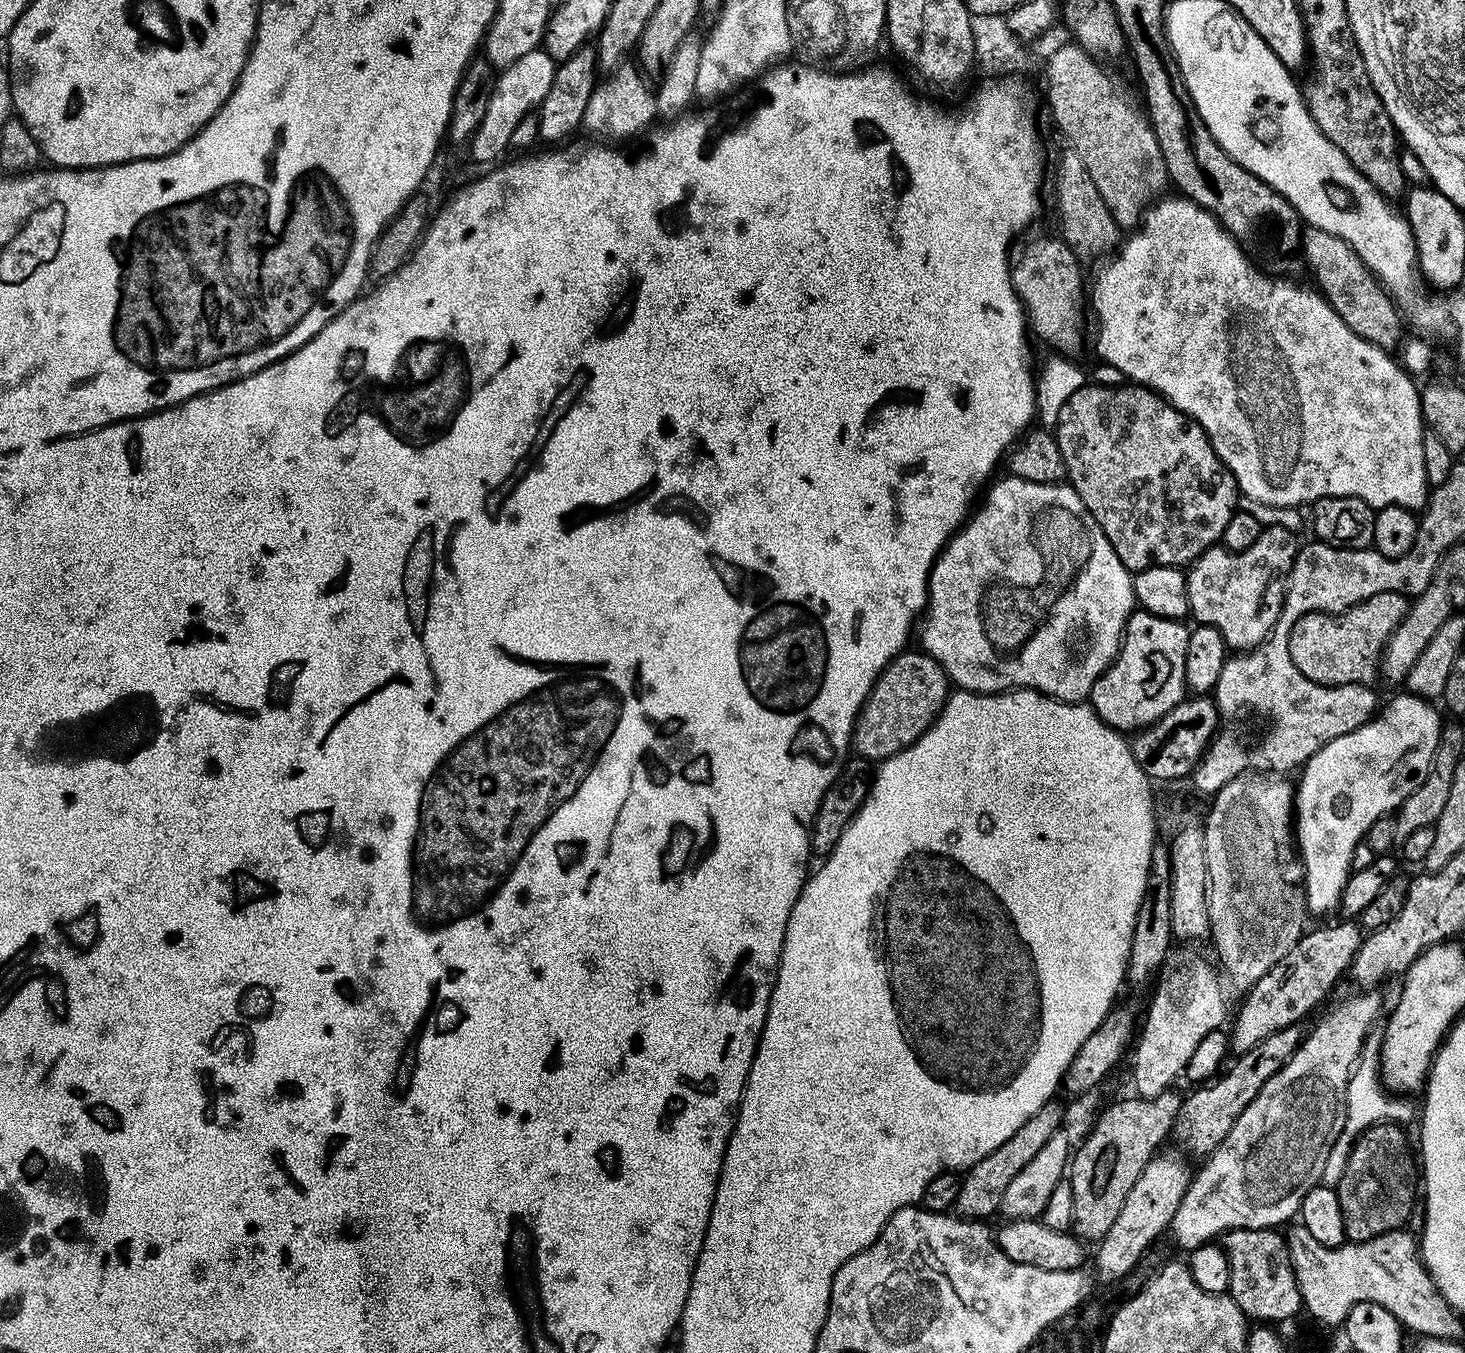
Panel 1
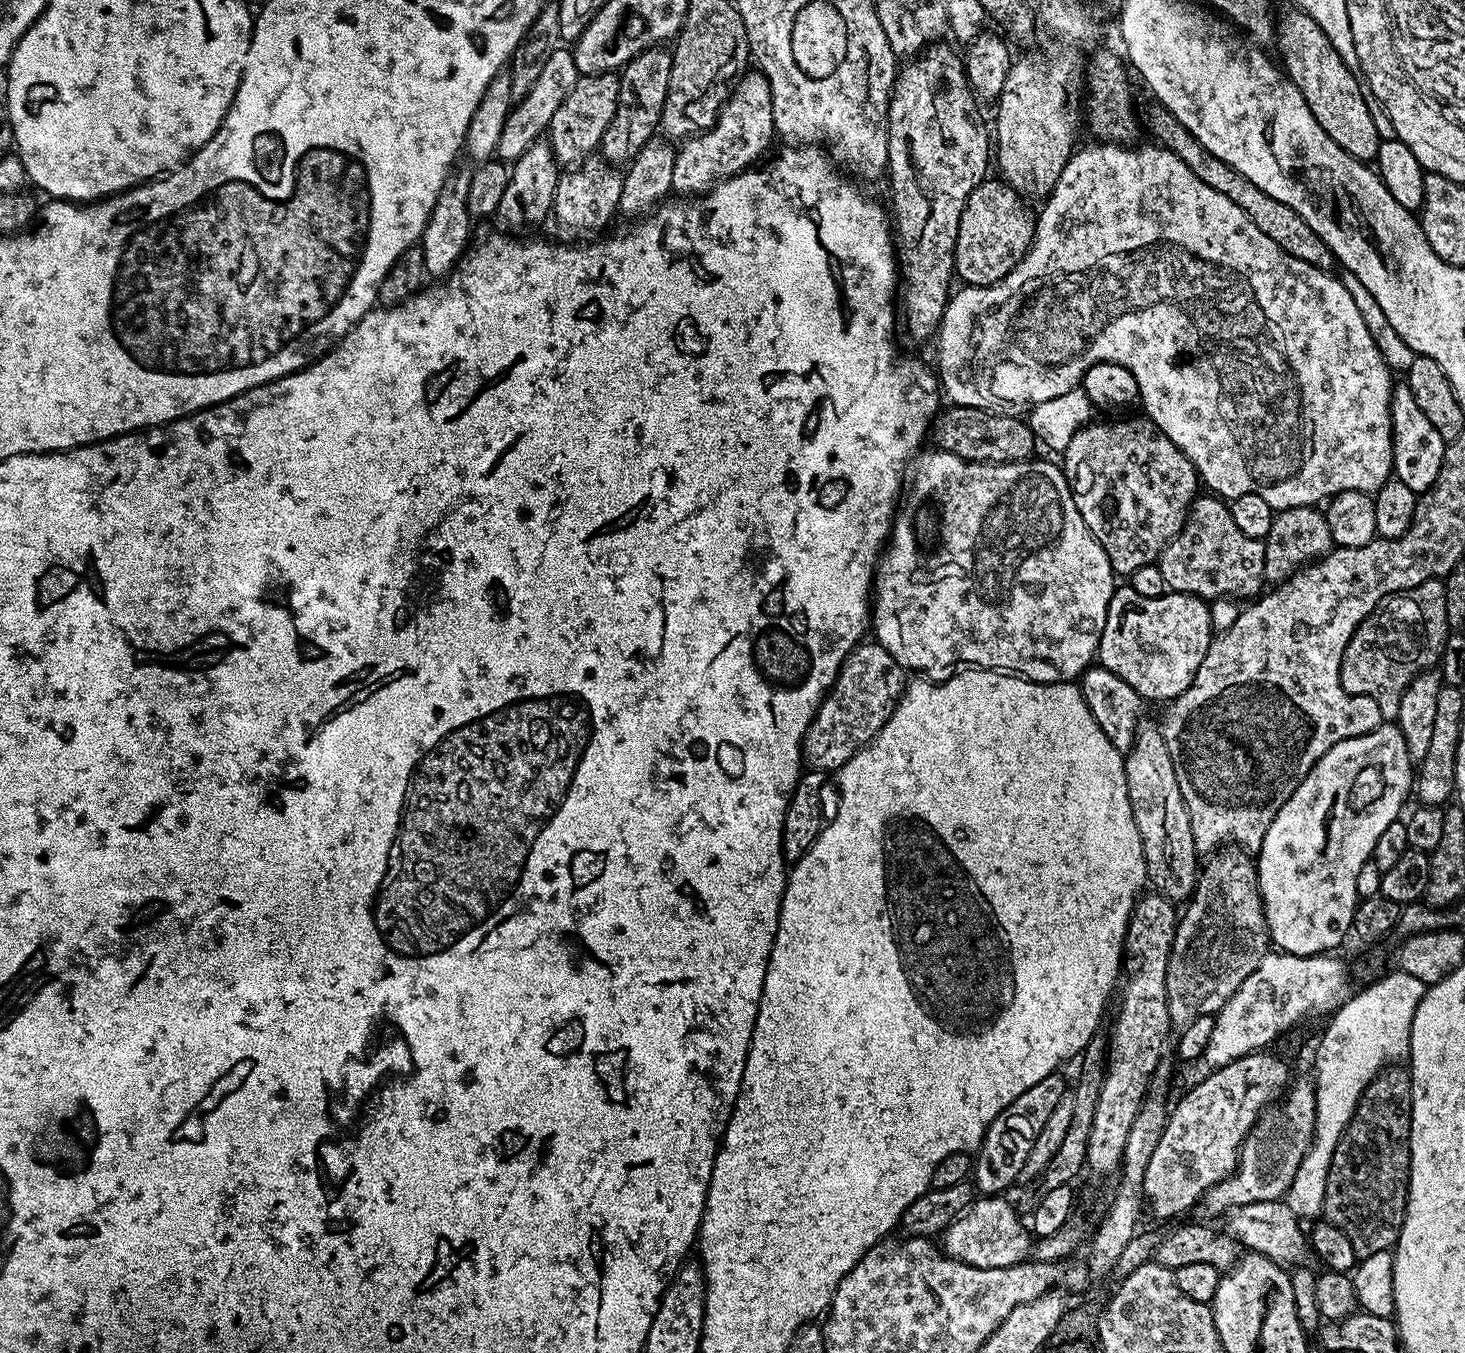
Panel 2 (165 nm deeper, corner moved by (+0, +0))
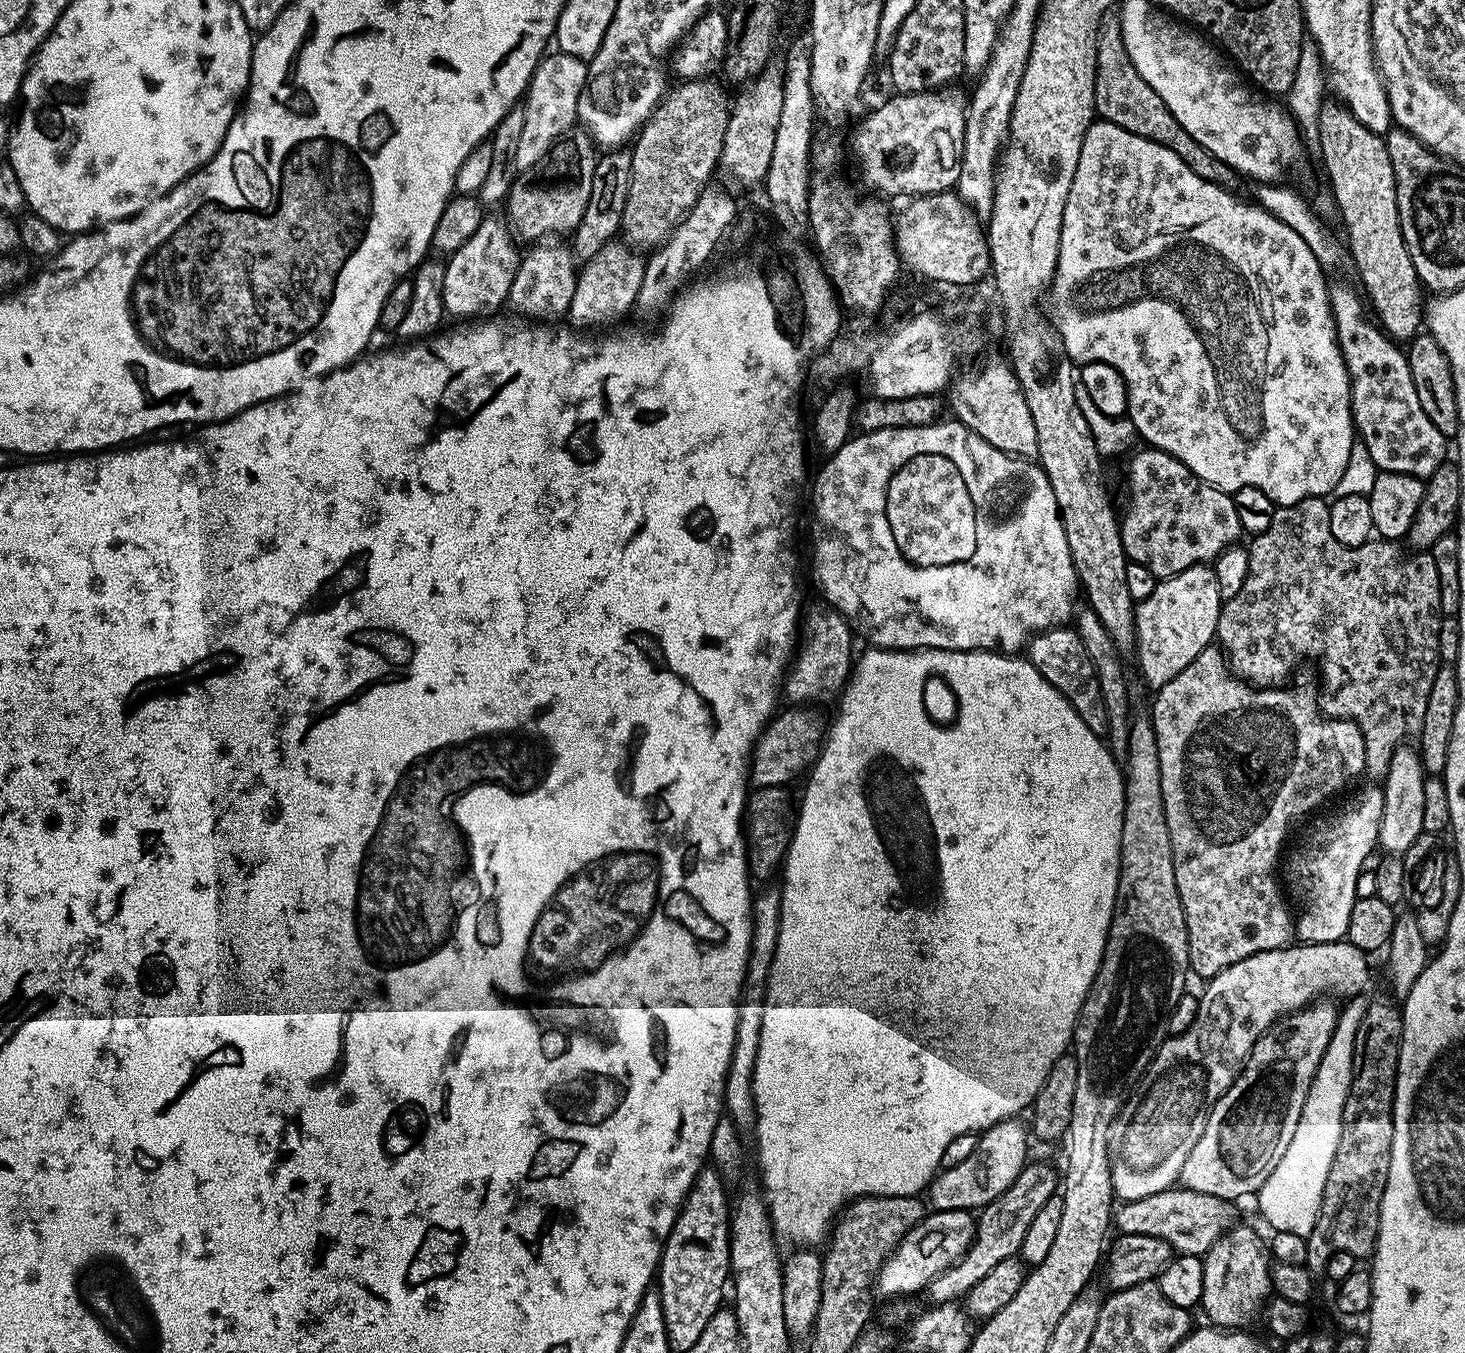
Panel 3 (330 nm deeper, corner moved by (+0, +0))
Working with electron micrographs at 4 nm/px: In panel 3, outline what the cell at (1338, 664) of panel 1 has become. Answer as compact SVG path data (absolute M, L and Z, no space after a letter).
M1311 496L1297 504L1285 504L1277 507L1270 526L1255 537L1253 544L1247 545L1248 569L1246 582L1242 582L1242 590L1234 594L1234 598L1223 601L1220 606L1220 617L1216 627L1215 639L1222 645L1226 663L1235 675L1258 688L1280 686L1296 668L1299 660L1312 656L1315 652L1324 652L1324 661L1320 664L1320 676L1324 679L1324 688L1328 692L1320 692L1318 704L1323 715L1337 720L1353 720L1362 730L1362 738L1366 742L1366 762L1364 767L1367 775L1383 778L1387 774L1394 752L1409 738L1408 732L1419 733L1422 718L1426 718L1426 702L1430 699L1430 686L1434 686L1434 674L1442 667L1438 650L1438 630L1442 613L1440 611L1440 583L1438 582L1438 566L1434 562L1431 551L1416 550L1404 560L1400 553L1400 544L1383 538L1373 538L1358 548L1351 548L1330 534L1330 504L1327 499Z

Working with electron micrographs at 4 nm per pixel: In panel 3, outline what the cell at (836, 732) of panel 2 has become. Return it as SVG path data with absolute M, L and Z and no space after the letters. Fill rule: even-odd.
M788 706L760 734L750 757L750 780L755 787L788 786L800 767L815 764L826 735L826 720L816 706ZM781 715L781 716L780 716ZM780 716L780 717L779 717Z

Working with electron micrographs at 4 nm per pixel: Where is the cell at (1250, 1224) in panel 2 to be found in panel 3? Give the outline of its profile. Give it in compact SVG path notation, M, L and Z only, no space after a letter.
M1173 1186L1150 1198L1138 1198L1121 1203L1114 1212L1114 1228L1117 1233L1146 1234L1150 1238L1162 1238L1170 1242L1173 1253L1182 1256L1203 1257L1214 1246L1216 1239L1228 1231L1234 1223L1233 1205L1210 1194L1198 1194L1183 1186Z

